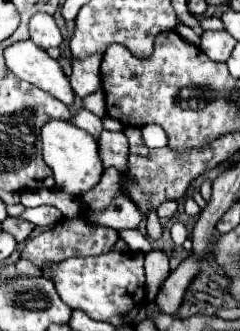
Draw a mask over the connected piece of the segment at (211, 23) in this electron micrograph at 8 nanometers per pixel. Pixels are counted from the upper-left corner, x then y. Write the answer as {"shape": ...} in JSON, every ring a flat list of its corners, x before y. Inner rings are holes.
{"shape":[[199,16,197,22,203,30,223,30,223,22,217,16]]}

